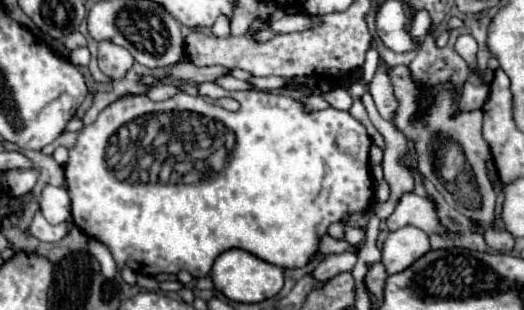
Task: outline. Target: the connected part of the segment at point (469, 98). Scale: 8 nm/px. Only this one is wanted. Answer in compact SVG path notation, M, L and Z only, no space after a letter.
M480 80L475 82L466 82L463 86L462 94L459 99L460 110L474 110L484 104L488 96L488 86Z

